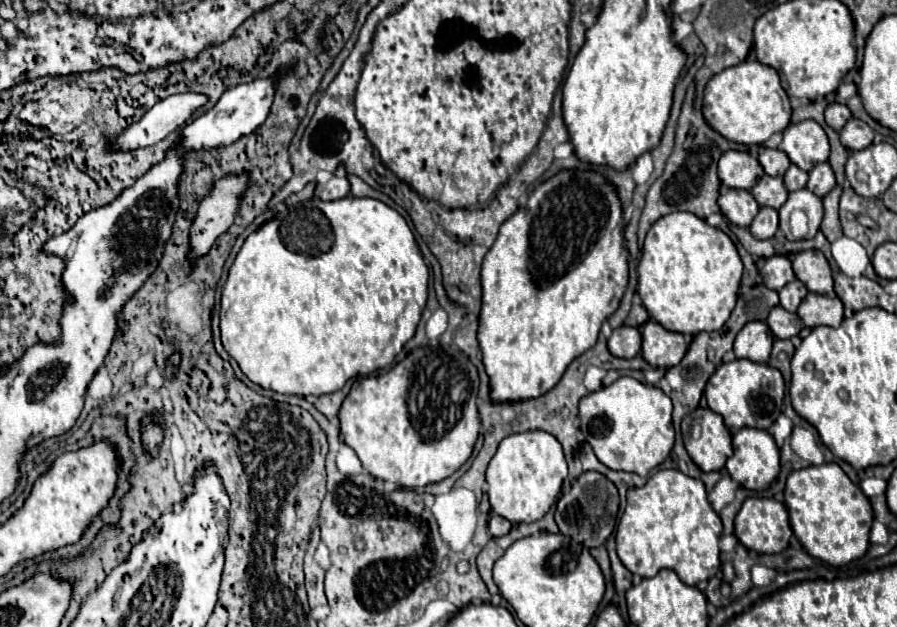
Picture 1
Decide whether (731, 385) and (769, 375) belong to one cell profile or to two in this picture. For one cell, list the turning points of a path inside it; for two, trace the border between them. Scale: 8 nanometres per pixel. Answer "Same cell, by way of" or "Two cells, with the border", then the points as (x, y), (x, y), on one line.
Same cell, by way of (759, 370)

